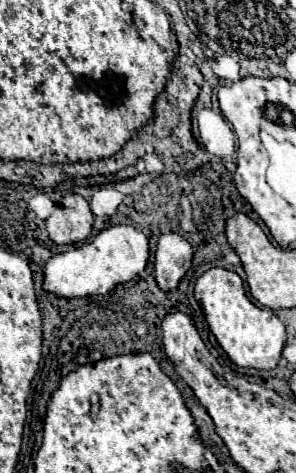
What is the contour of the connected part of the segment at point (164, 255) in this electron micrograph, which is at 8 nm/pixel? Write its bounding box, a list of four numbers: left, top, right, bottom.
[155,233,193,291]

